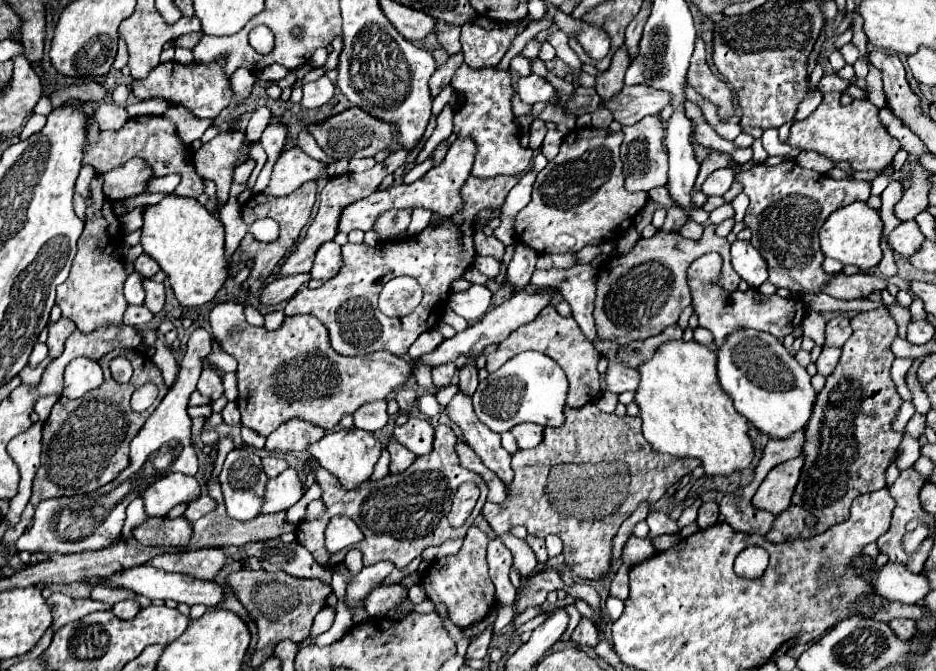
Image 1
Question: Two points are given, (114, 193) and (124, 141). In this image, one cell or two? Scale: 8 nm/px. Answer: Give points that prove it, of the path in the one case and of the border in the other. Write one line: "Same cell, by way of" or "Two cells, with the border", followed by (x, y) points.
Two cells, with the border (99, 175), (127, 163), (130, 159), (140, 158), (144, 163), (148, 164), (153, 176)

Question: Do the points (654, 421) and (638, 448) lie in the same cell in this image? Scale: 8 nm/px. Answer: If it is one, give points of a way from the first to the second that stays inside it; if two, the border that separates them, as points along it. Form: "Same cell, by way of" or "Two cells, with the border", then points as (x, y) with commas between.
Two cells, with the border (639, 416), (643, 421), (643, 436), (654, 451), (672, 455), (672, 457), (696, 458), (700, 460), (700, 465)

